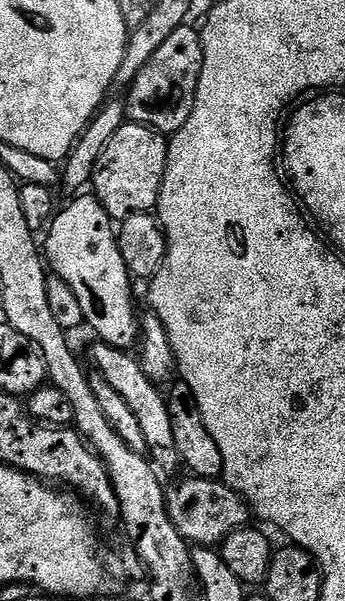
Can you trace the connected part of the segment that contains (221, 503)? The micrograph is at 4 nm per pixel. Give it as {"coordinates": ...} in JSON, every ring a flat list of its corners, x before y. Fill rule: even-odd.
{"coordinates":[[195,476,185,477,185,482,180,482,176,487,167,491,168,499,168,515,174,524,174,528,178,528,178,532,182,537,196,548,216,548,223,542,226,536,233,534,235,530,243,530,249,525,250,507,244,498,229,488,223,480,215,478,197,478]]}

